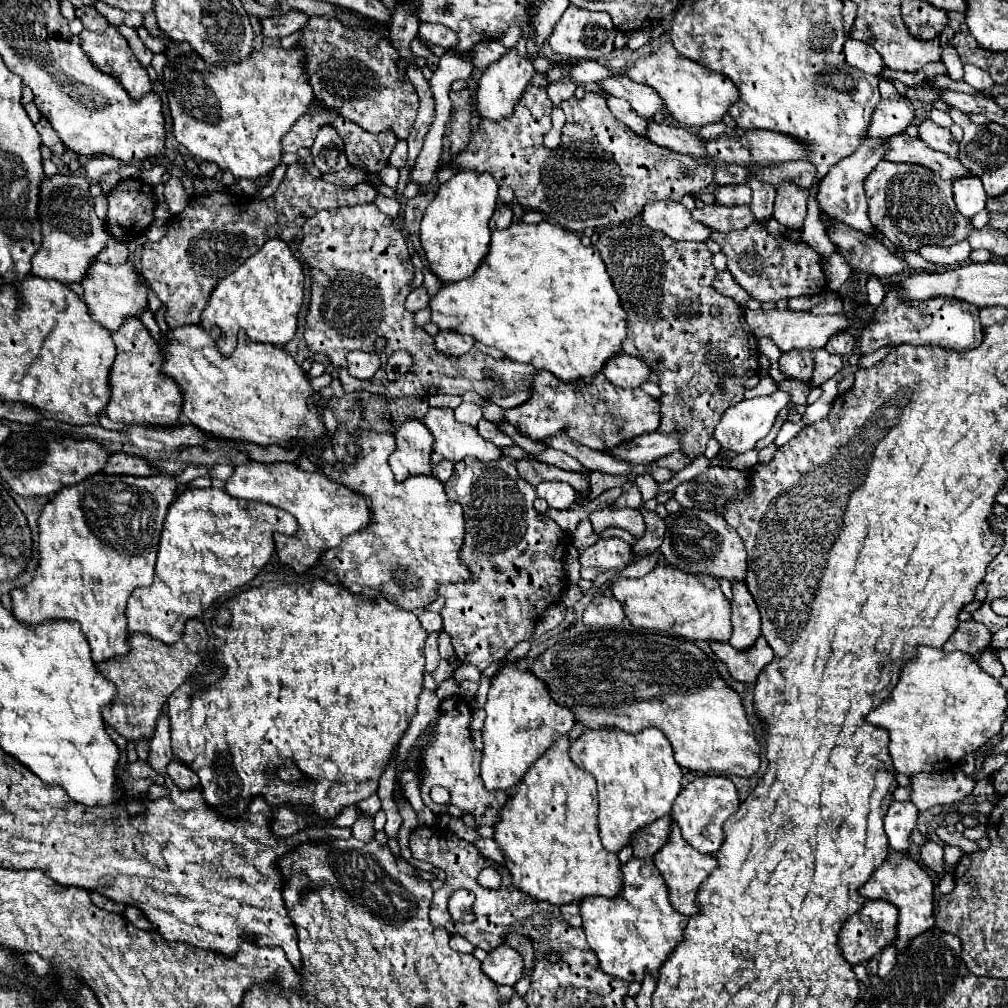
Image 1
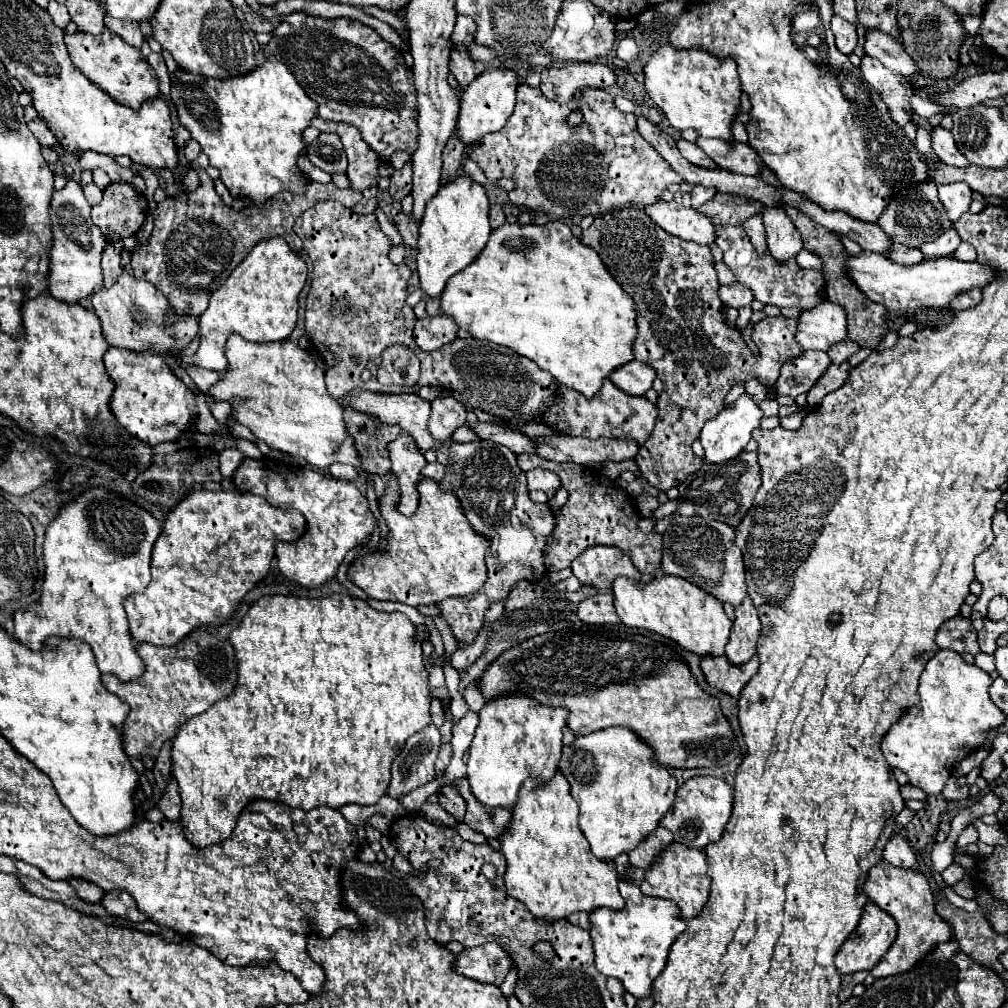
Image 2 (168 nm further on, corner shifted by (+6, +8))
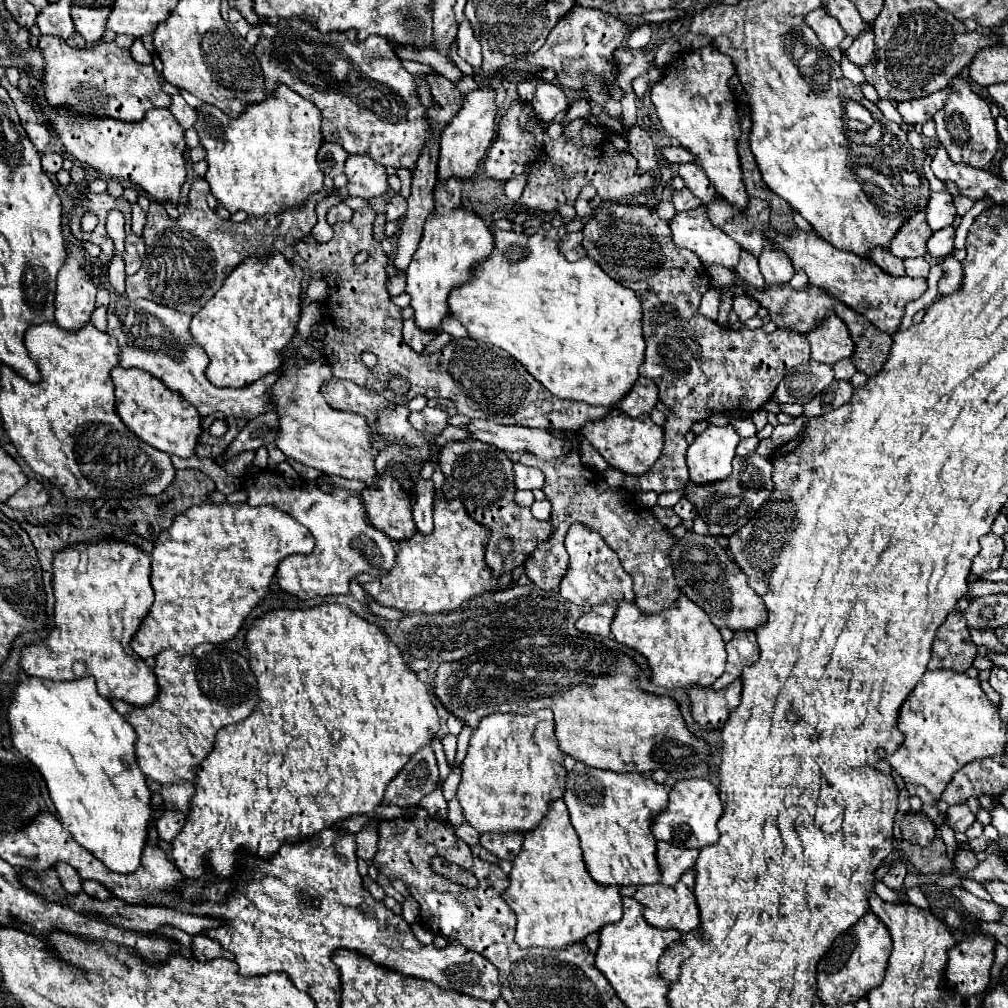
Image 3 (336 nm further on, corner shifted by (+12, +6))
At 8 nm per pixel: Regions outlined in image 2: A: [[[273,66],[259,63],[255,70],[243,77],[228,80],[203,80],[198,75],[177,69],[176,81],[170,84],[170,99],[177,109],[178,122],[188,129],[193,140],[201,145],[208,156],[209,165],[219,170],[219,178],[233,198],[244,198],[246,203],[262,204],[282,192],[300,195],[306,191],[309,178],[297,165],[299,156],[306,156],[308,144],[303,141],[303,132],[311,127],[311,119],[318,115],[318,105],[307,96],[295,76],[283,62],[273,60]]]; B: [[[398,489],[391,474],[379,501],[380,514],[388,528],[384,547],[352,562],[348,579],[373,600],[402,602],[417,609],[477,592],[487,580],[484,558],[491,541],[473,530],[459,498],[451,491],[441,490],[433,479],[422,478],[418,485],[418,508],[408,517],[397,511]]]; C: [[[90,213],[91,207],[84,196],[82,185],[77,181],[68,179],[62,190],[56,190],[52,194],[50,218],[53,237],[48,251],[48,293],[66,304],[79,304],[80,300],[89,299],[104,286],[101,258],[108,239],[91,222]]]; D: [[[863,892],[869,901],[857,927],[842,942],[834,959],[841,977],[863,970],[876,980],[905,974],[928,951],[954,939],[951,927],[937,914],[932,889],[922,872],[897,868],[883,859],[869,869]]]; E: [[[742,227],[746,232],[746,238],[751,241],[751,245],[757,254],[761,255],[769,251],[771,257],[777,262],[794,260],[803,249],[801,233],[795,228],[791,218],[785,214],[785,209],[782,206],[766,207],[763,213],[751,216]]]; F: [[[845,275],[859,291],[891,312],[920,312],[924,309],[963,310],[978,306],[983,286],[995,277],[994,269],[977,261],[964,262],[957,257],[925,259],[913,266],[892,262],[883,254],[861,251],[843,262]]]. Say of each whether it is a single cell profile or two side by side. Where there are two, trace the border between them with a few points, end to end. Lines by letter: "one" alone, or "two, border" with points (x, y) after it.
A: one
B: one
C: one
D: two, border (869, 901), (884, 909), (895, 922), (897, 928), (894, 942), (870, 971)
E: two, border (762, 213), (761, 218), (767, 250)
F: two, border (981, 289), (976, 287), (961, 292), (949, 304), (949, 308)

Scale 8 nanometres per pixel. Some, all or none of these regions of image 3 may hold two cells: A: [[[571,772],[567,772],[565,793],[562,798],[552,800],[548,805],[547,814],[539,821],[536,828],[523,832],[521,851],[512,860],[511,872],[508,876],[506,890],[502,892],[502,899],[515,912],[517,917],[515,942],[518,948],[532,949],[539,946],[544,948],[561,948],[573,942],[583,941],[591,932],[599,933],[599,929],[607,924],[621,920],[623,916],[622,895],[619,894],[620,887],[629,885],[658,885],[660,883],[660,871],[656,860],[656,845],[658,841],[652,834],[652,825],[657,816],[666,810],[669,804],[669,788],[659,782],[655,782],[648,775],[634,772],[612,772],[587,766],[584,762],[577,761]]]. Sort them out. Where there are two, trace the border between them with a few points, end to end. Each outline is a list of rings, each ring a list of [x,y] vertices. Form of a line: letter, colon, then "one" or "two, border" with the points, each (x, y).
A: two, border (562, 798), (579, 840), (582, 860), (588, 873), (599, 883), (615, 884), (619, 887)

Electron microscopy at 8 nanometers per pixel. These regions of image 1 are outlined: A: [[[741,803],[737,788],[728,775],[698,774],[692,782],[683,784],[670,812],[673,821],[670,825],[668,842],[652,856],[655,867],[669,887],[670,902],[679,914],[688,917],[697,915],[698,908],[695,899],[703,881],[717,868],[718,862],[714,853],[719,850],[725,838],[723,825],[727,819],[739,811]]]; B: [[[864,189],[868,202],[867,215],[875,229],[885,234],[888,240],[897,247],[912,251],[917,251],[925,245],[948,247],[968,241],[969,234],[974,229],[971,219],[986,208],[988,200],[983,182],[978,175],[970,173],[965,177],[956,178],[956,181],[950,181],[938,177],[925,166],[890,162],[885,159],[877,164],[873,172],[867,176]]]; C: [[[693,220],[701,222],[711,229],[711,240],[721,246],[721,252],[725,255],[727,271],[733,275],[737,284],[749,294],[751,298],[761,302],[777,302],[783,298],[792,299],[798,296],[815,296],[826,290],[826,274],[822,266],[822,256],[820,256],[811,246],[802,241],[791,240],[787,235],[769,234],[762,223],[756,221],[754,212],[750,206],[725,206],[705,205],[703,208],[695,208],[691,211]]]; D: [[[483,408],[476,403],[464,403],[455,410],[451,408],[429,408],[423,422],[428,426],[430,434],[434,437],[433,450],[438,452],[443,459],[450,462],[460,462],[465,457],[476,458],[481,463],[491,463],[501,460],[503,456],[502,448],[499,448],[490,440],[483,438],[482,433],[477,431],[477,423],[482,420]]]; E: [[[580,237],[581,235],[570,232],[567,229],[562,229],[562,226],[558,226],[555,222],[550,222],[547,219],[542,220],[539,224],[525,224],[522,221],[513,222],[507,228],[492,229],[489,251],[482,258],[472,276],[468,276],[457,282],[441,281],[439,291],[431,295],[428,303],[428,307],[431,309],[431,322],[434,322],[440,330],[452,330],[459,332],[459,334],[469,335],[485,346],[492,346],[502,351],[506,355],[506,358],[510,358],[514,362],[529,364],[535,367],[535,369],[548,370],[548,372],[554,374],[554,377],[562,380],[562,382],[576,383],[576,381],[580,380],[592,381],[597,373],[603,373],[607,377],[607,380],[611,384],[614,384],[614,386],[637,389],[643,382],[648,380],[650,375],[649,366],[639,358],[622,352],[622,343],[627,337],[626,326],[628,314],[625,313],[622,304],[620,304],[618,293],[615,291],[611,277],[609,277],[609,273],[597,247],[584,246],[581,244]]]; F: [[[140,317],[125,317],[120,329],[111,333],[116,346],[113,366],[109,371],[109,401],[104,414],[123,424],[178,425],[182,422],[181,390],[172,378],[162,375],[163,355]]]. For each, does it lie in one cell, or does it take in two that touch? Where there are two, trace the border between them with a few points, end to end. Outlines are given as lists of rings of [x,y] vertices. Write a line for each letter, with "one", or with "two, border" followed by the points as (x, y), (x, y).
A: two, border (673, 819), (680, 835), (690, 845), (704, 853), (713, 855)
B: two, border (953, 181), (951, 185), (955, 206), (963, 215), (970, 219)
C: two, border (756, 221), (743, 228), (727, 232), (712, 231)
D: two, border (454, 410), (453, 415), (458, 421), (476, 427)
E: two, border (621, 352), (615, 353), (603, 365), (602, 372)
F: one

